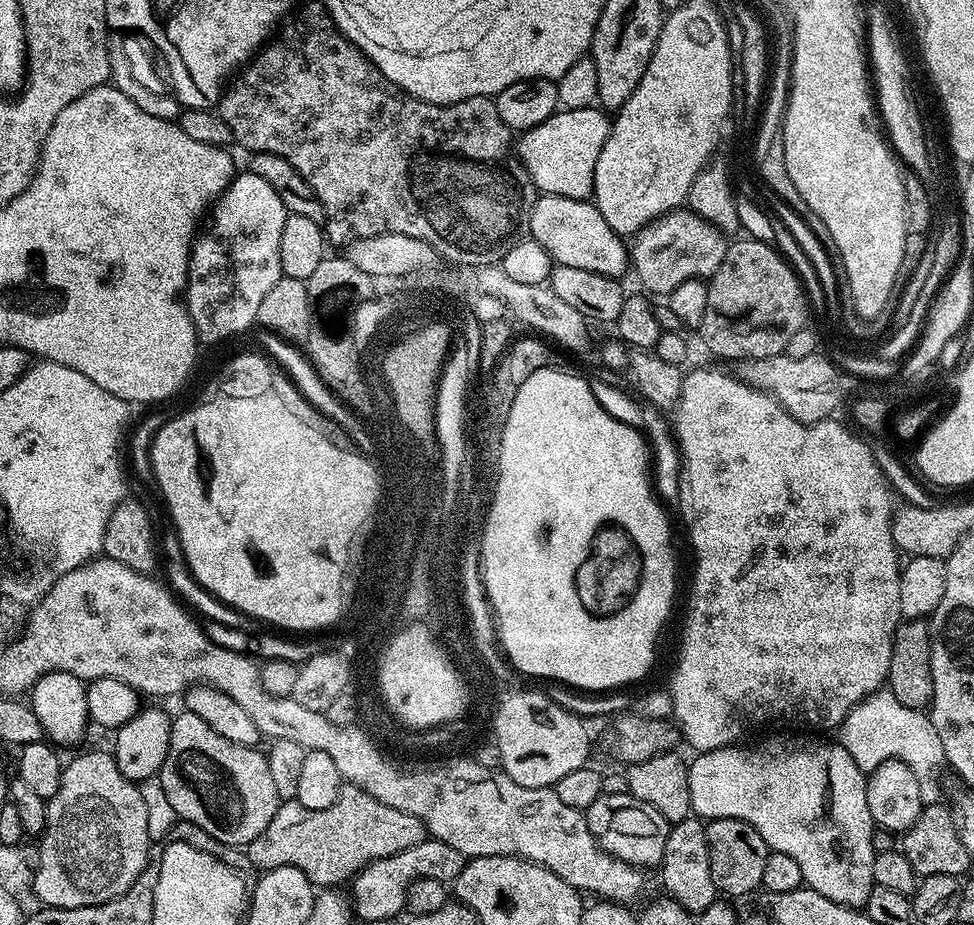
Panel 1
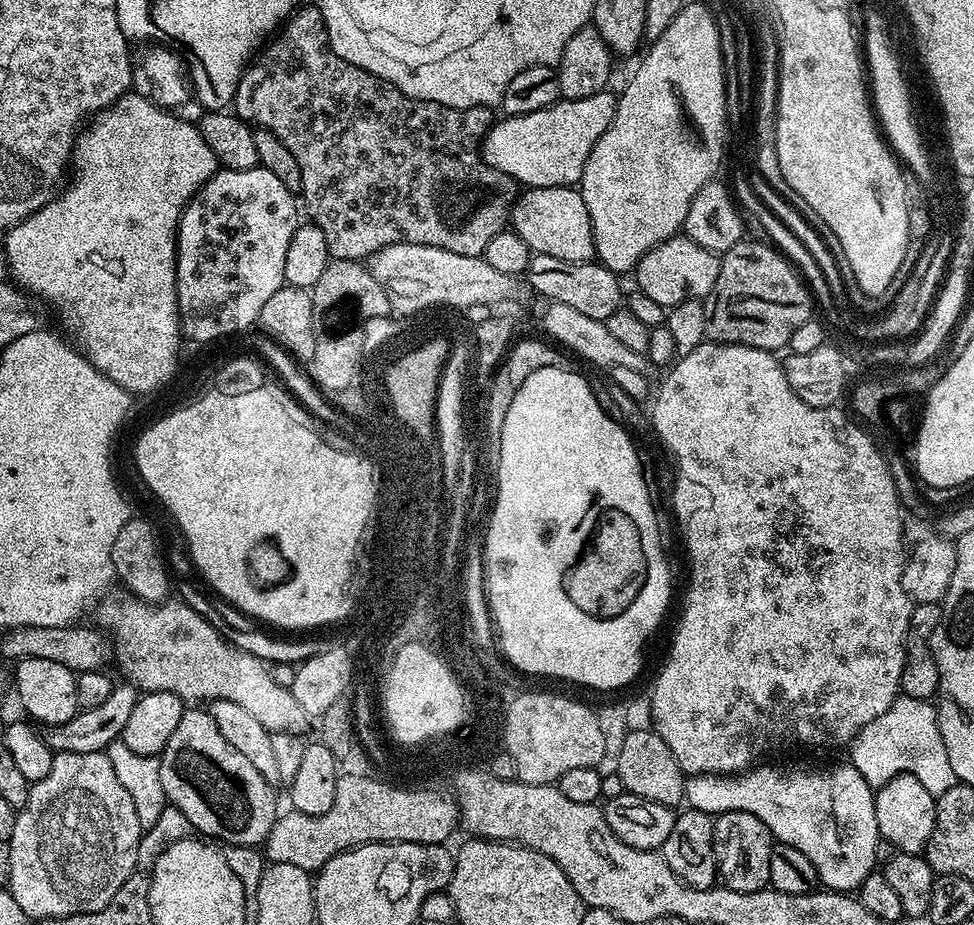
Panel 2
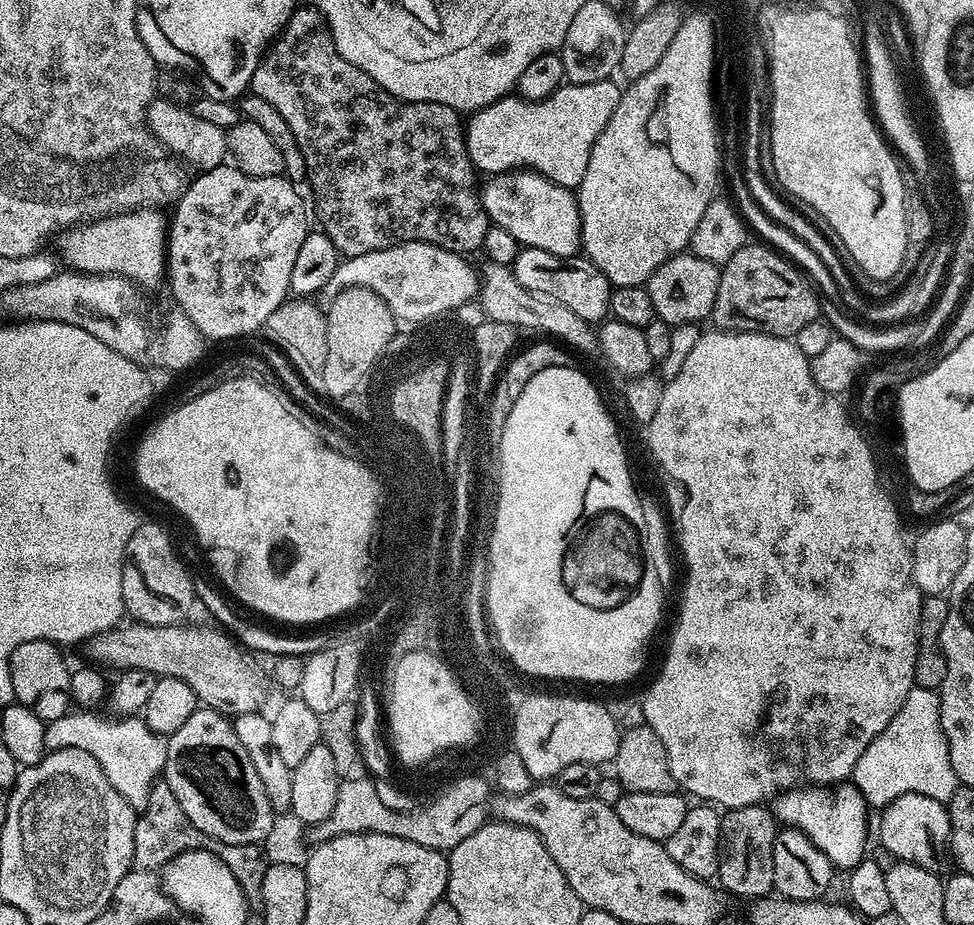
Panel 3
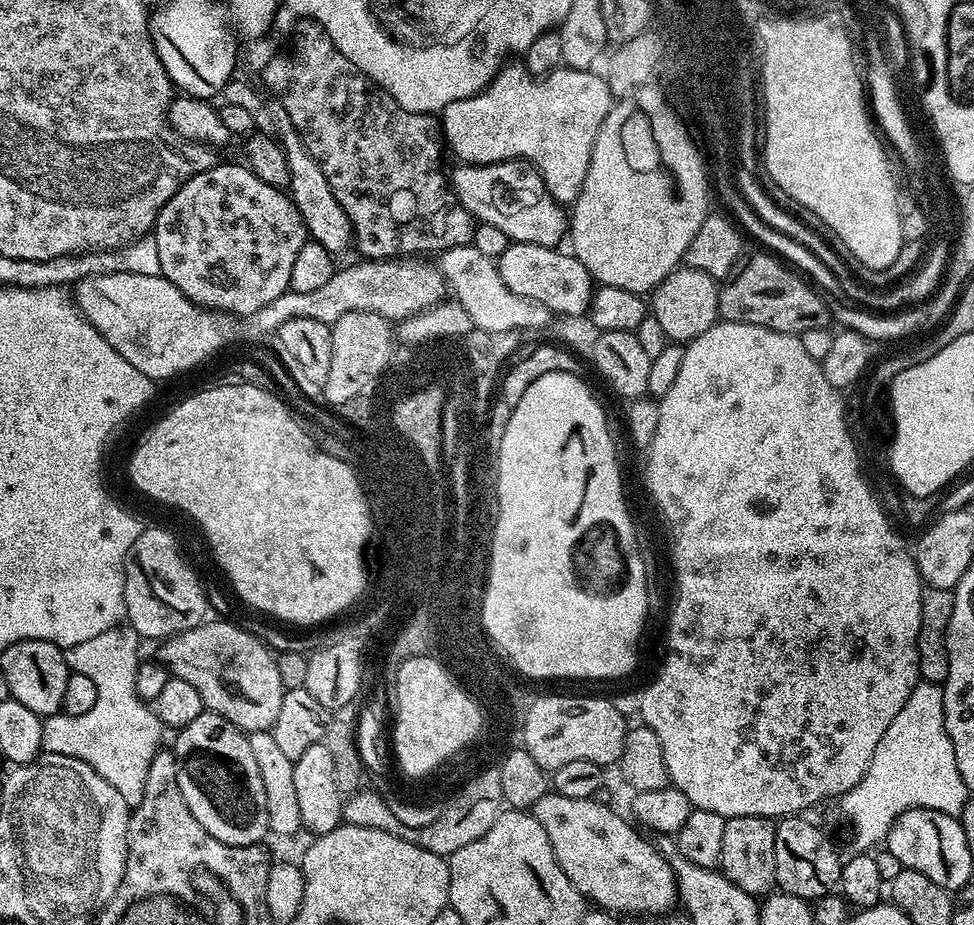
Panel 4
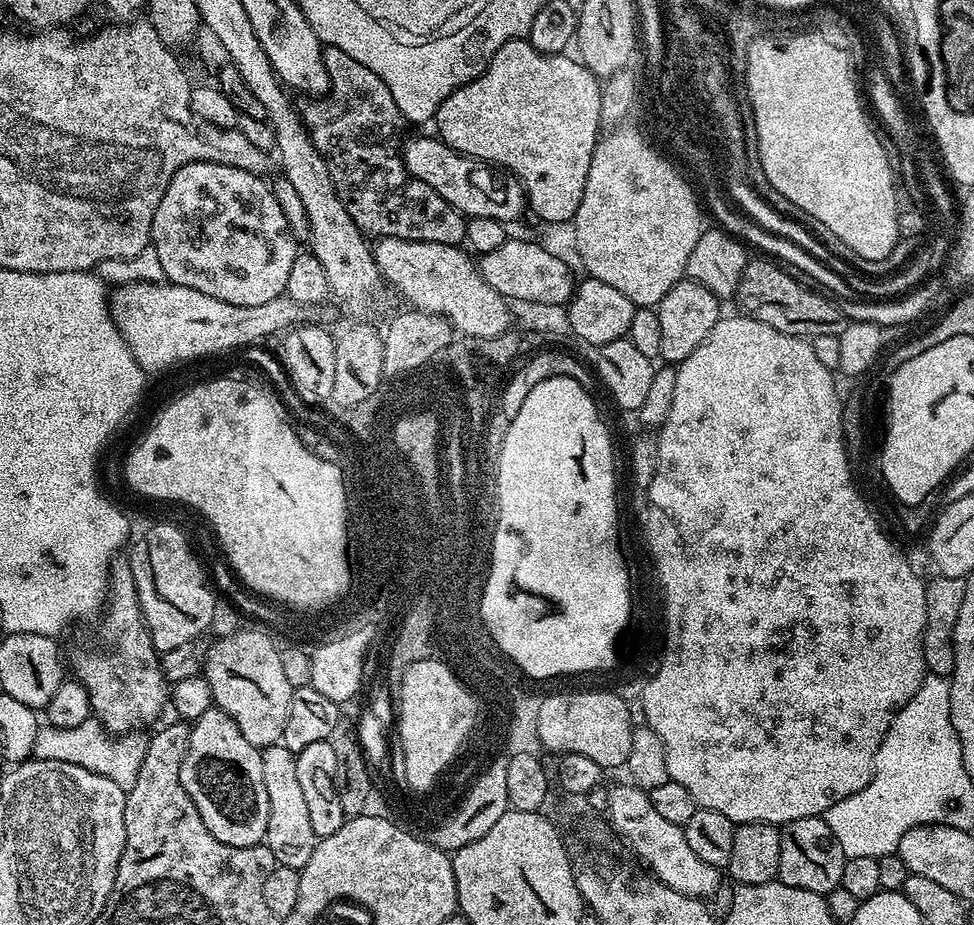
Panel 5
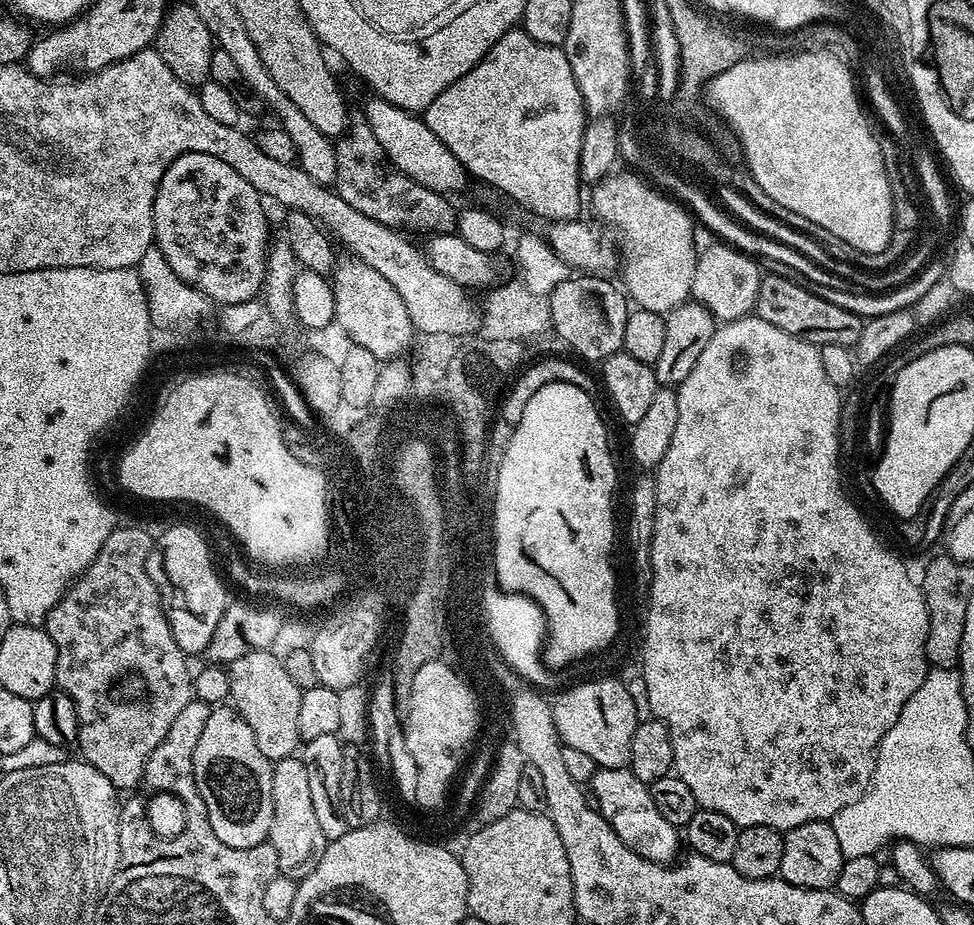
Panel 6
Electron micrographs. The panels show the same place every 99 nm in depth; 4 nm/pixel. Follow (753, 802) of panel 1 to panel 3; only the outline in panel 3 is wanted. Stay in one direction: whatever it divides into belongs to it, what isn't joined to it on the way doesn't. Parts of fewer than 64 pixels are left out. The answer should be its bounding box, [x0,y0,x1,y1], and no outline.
[774,782,870,870]

